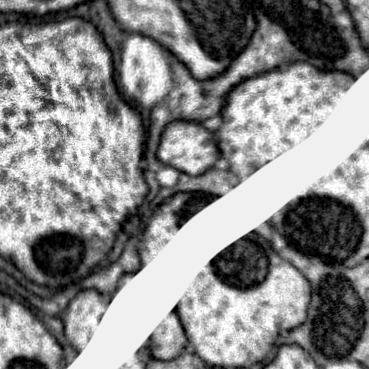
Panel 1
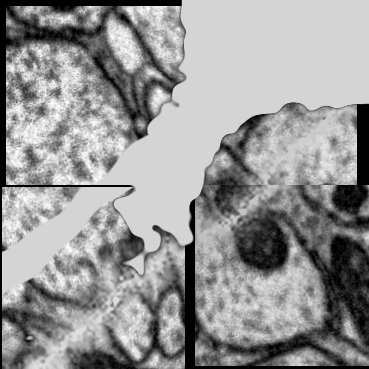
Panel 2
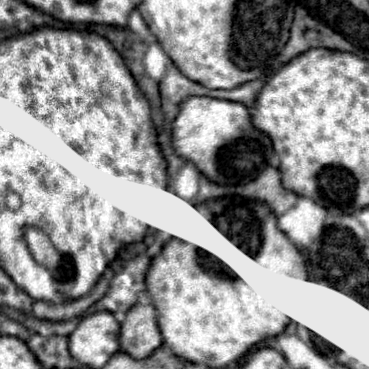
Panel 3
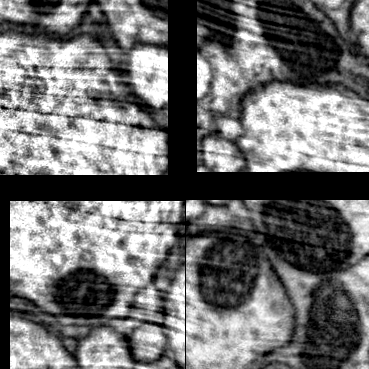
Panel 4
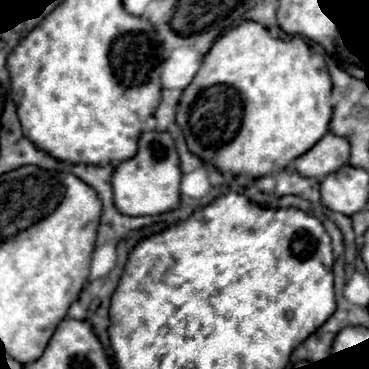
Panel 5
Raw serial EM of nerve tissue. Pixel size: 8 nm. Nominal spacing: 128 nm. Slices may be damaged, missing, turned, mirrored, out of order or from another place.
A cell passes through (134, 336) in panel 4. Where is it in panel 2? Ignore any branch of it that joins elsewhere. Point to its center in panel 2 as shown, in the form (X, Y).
(171, 334)

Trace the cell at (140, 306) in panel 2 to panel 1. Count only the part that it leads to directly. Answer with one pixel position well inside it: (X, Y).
(90, 323)

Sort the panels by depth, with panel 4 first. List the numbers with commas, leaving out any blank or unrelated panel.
4, 1, 5, 3, 2

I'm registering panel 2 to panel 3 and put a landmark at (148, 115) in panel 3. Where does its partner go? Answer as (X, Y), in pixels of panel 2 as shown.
(129, 103)

